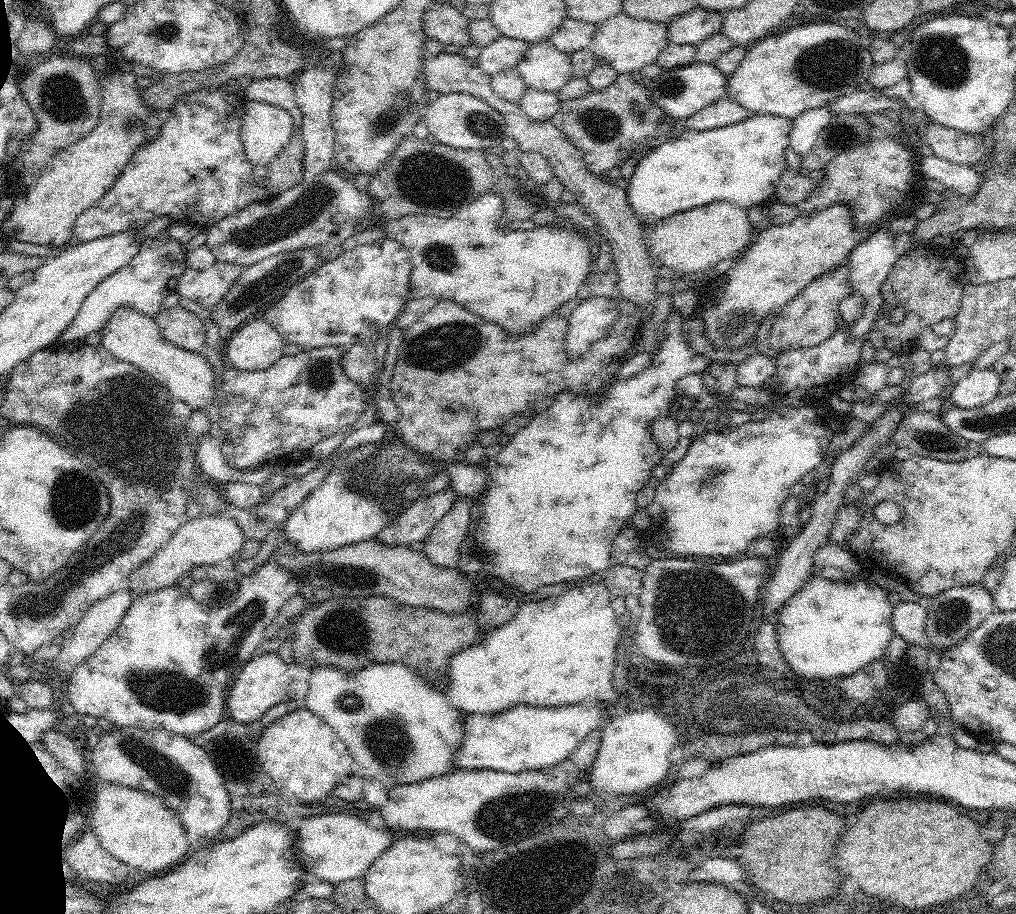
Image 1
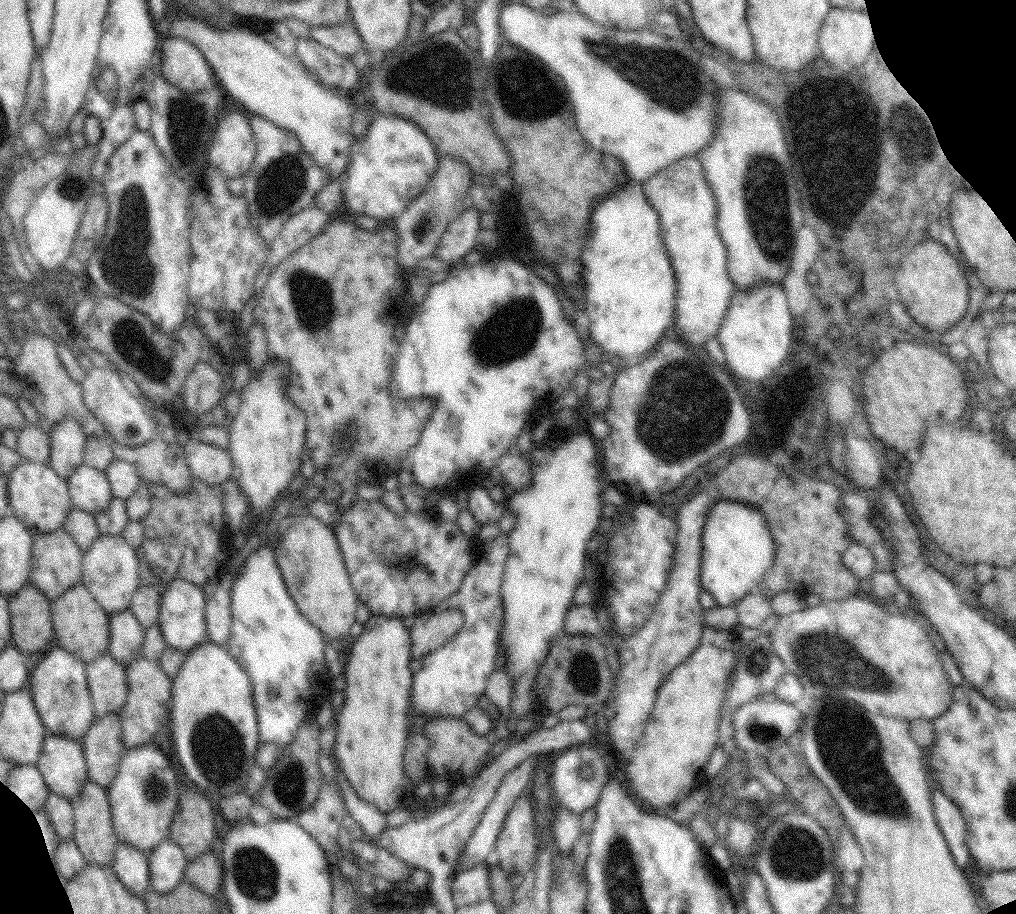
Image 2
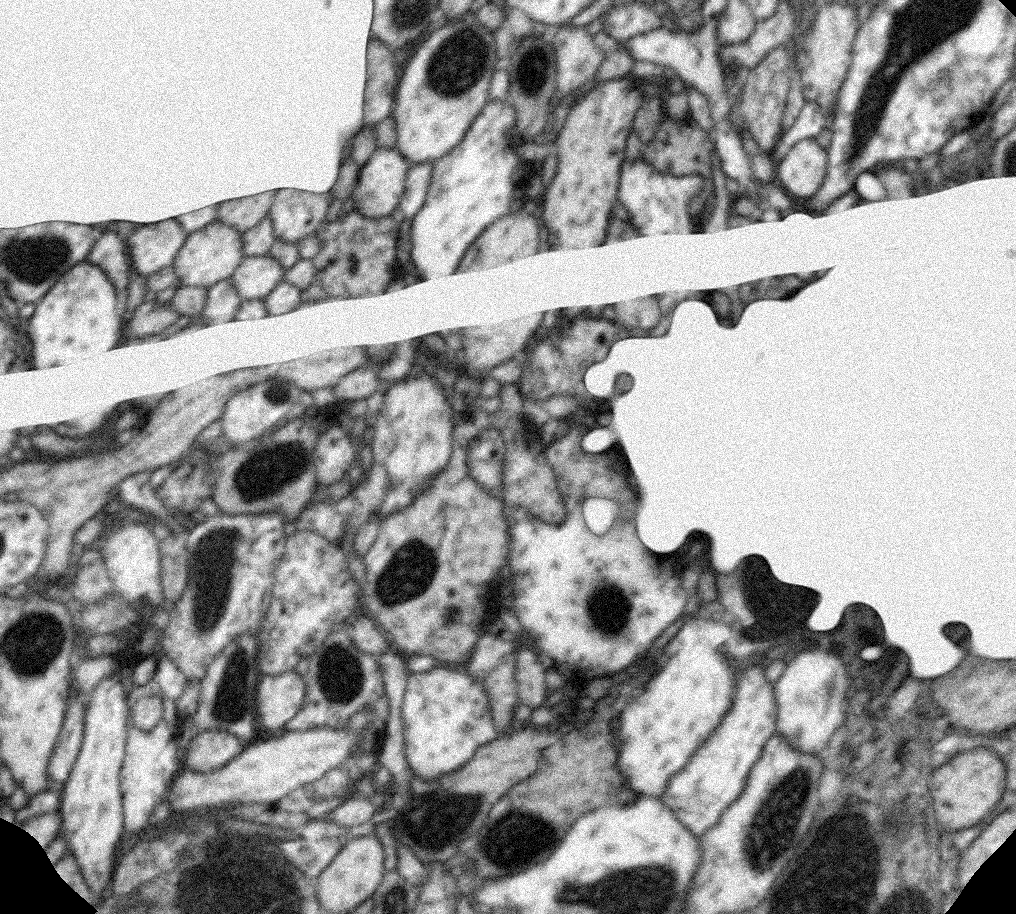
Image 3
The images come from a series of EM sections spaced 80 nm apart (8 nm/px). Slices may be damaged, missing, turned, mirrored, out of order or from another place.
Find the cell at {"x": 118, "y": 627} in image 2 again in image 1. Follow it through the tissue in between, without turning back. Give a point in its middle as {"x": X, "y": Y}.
{"x": 699, "y": 25}

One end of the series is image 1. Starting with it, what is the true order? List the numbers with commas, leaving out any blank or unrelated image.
1, 3, 2

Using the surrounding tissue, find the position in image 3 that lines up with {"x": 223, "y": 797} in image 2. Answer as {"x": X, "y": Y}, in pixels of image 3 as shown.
{"x": 475, "y": 26}

